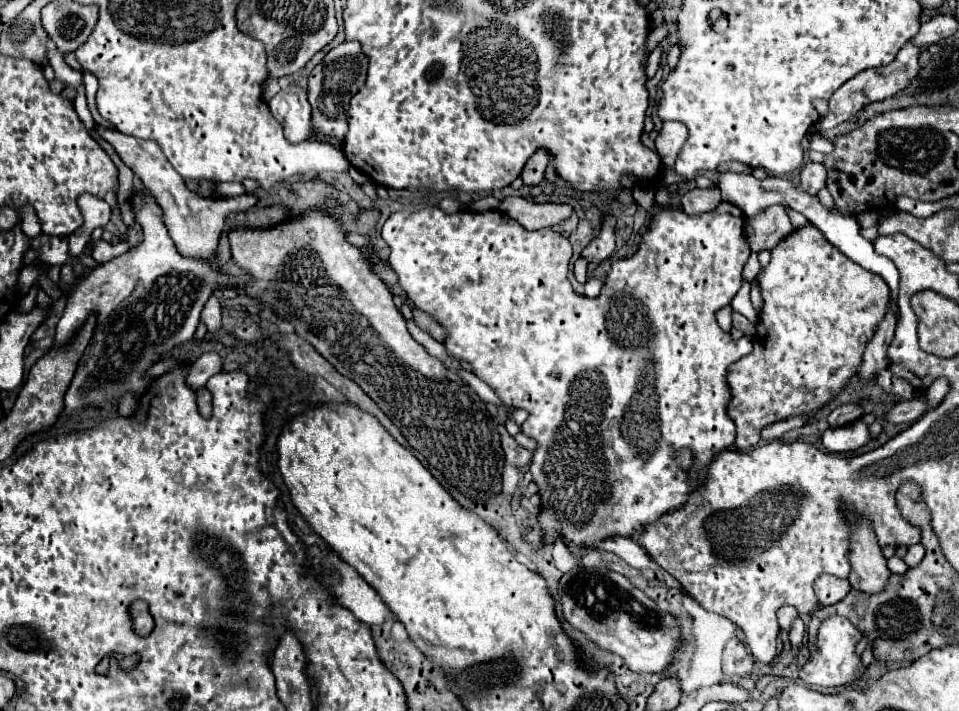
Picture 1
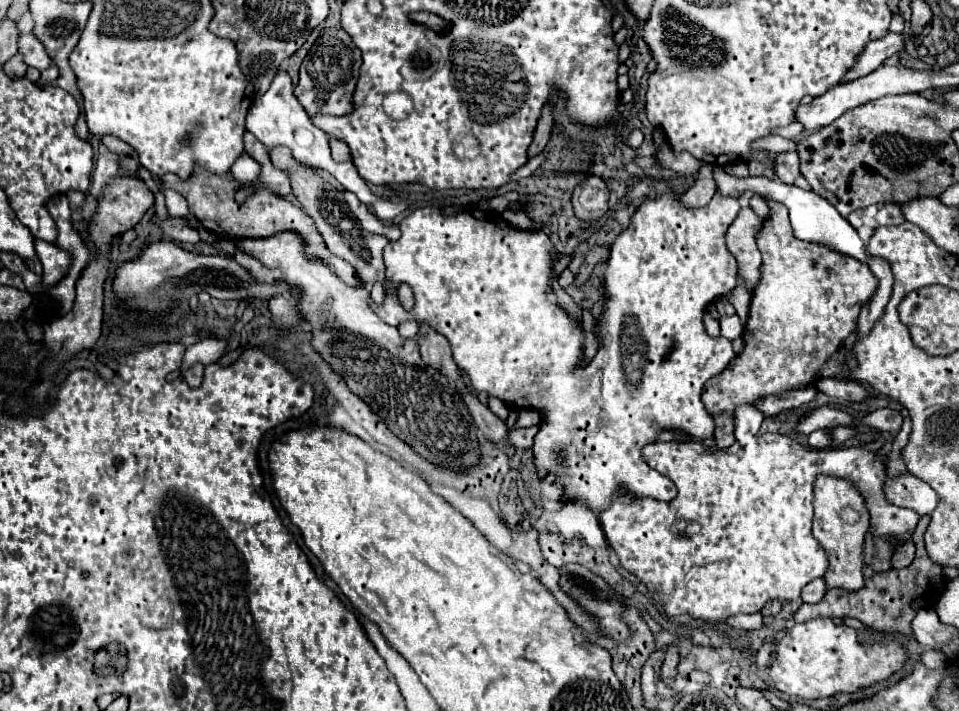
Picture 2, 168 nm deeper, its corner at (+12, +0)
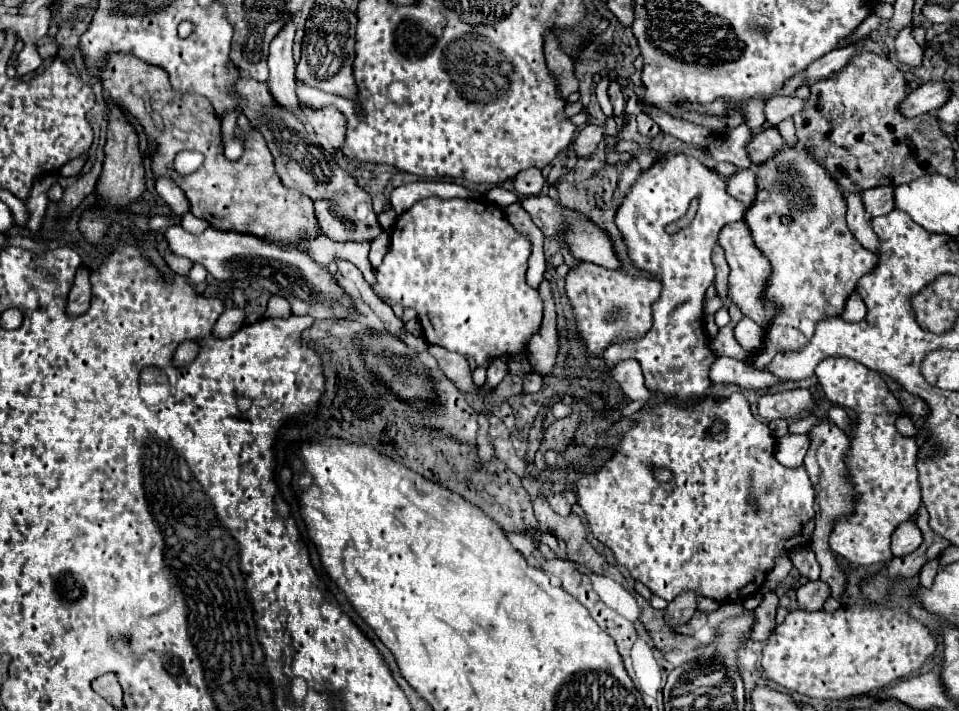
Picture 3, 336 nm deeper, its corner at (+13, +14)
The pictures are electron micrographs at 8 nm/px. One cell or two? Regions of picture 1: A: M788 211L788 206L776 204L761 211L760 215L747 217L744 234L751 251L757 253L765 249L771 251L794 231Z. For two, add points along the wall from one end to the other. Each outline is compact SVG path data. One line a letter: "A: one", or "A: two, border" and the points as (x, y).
A: one

